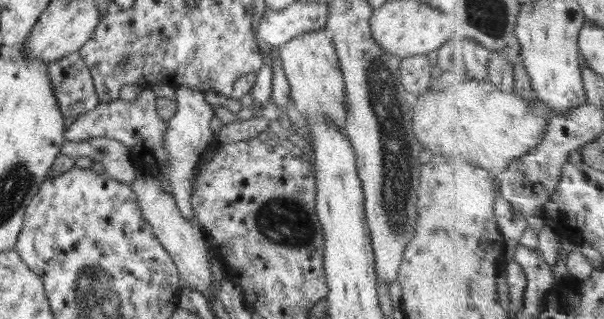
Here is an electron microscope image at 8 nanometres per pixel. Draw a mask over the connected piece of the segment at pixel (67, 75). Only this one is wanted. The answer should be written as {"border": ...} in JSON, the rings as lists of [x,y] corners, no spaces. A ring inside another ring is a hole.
{"border":[[[78,51],[48,64],[48,76],[66,125],[100,103],[92,74]]]}

